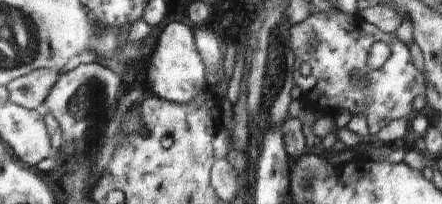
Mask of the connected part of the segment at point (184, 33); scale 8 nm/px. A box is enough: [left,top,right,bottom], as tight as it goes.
[147,22,206,103]

